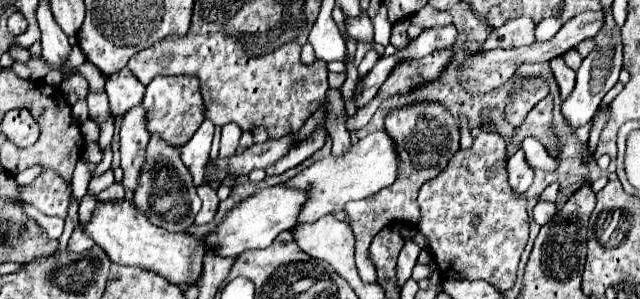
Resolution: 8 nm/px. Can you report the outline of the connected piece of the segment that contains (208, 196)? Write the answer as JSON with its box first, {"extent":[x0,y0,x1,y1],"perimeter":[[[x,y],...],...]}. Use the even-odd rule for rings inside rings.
{"extent":[195,184,219,224],"perimeter":[[[201,184],[201,186],[197,186],[197,192],[199,192],[199,198],[203,200],[203,208],[197,214],[195,224],[209,224],[217,212],[217,204],[219,204],[217,190],[211,188],[209,184]]]}

